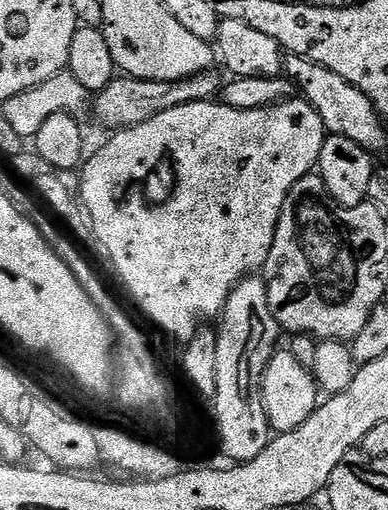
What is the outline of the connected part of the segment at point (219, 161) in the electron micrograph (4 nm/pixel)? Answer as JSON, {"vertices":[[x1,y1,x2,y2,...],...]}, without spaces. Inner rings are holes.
{"vertices":[[303,98,282,100,279,104,257,110,237,110,222,102,202,100,185,106,173,106,173,110,165,110,141,122,136,128,116,131,112,140,105,141,92,156,90,153,86,157,81,168,79,191,90,231,95,231,96,242,107,251,120,282,127,287,127,292,135,299,136,306,161,331,168,332,173,339,180,342,190,340,200,325,211,322,214,316,216,319,222,313,229,294,241,281,262,269,263,263,269,258,269,250,277,234,277,222,281,218,285,198,289,198,289,190,293,190,293,186,297,186,301,178,316,171,321,146,328,135,327,127,321,122,321,114,317,114,315,107]]}

